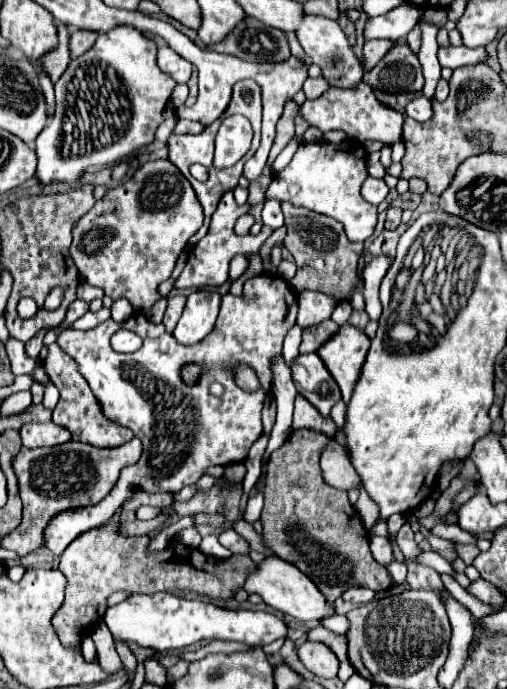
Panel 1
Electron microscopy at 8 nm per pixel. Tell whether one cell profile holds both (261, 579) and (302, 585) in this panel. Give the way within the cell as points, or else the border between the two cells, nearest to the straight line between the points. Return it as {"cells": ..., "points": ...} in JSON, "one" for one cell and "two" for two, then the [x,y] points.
{"cells":"one","points":[[282,579]]}

